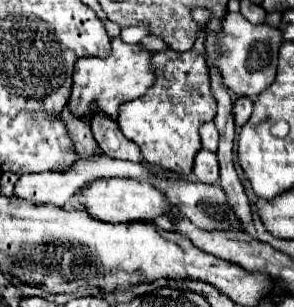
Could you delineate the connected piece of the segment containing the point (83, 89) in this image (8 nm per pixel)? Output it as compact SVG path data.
M120 37L112 39L112 55L106 59L82 57L76 61L74 87L70 95L70 109L74 115L90 117L90 107L102 109L106 115L116 119L118 107L126 101L140 97L148 87L154 85L156 73L152 71L152 51L146 51L140 43L124 43Z

